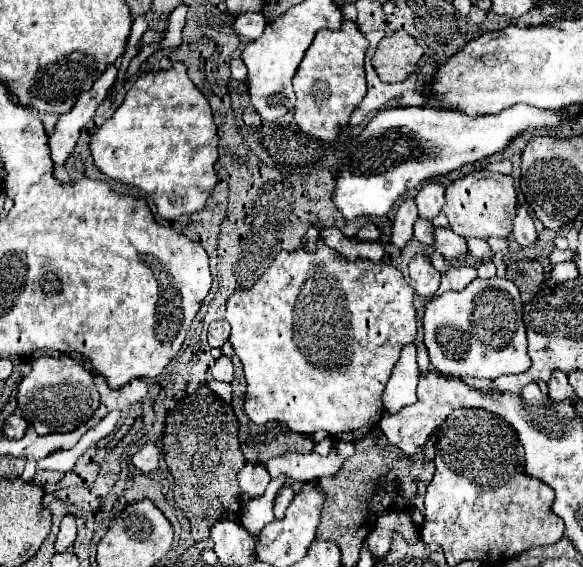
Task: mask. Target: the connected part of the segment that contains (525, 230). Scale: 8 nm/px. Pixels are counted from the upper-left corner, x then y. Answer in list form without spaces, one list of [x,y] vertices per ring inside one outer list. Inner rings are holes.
[[[522,206],[516,208],[516,216],[512,222],[512,236],[520,246],[532,246],[538,238],[536,228],[534,228],[534,220]]]

